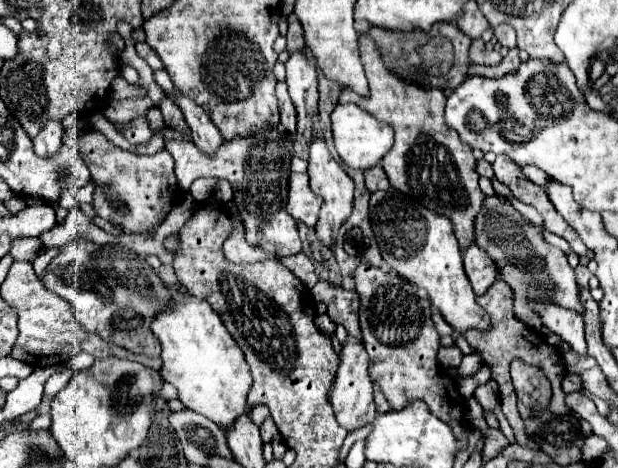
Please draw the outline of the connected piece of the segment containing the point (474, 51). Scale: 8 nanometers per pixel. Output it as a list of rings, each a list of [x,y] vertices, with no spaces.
[[[474,39],[470,45],[470,61],[478,65],[498,65],[500,53],[498,51],[486,51],[482,39]]]

